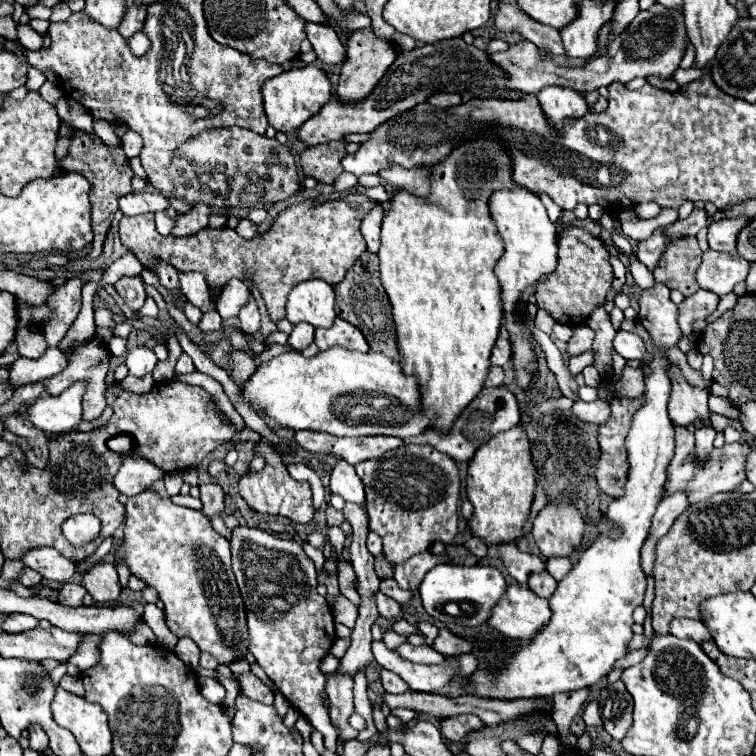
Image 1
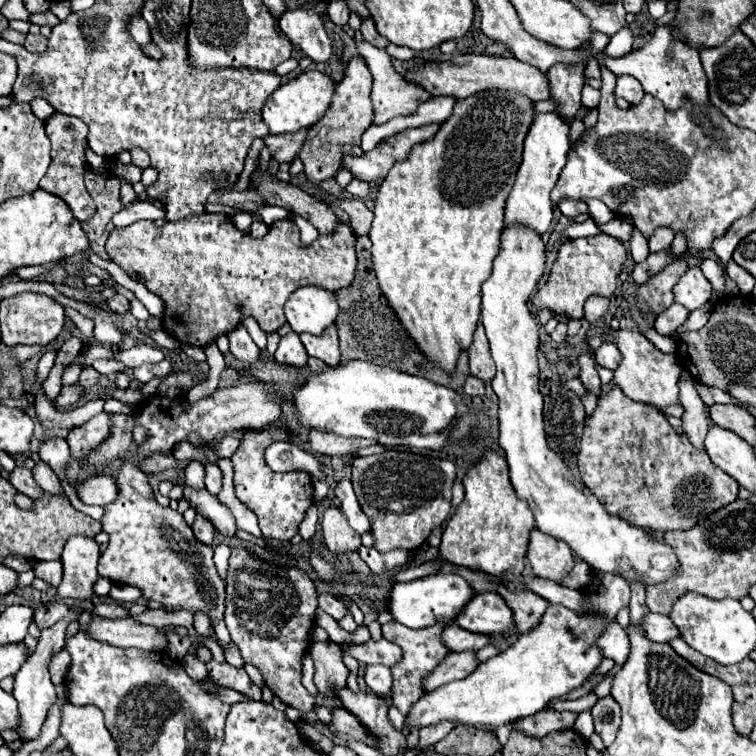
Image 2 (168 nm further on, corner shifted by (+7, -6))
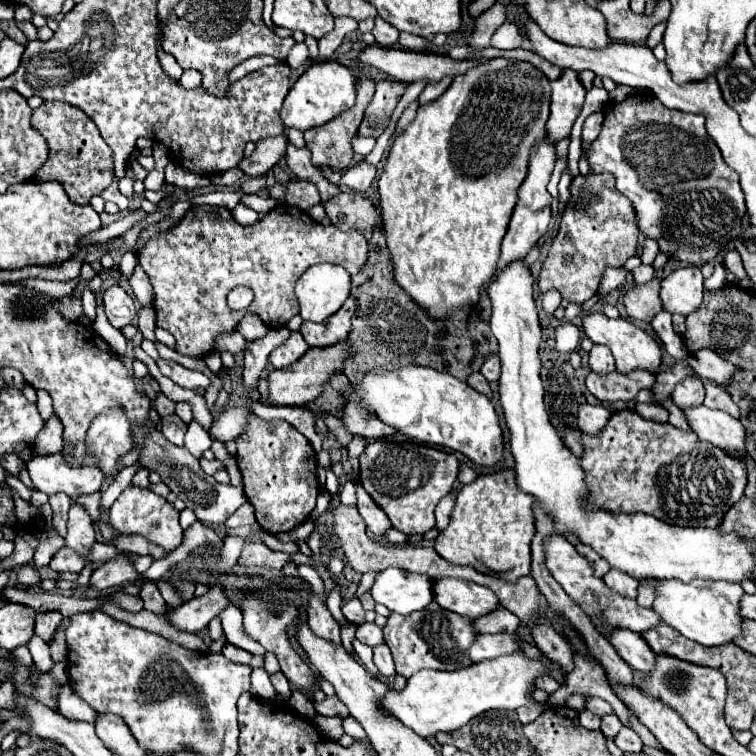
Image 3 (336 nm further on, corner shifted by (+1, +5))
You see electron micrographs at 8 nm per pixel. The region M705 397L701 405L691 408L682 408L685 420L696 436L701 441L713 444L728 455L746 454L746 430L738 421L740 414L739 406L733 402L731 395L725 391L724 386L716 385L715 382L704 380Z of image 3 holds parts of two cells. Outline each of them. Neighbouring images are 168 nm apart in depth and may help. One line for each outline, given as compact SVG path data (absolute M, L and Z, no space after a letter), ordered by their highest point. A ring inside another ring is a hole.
M704 380L705 397L703 405L708 409L721 410L731 417L738 418L739 406L733 402L731 395L725 391L724 386L716 385L715 382Z
M696 405L691 408L682 408L685 420L701 441L713 444L728 455L746 454L746 430L738 418L731 417L721 410L708 409L705 405Z

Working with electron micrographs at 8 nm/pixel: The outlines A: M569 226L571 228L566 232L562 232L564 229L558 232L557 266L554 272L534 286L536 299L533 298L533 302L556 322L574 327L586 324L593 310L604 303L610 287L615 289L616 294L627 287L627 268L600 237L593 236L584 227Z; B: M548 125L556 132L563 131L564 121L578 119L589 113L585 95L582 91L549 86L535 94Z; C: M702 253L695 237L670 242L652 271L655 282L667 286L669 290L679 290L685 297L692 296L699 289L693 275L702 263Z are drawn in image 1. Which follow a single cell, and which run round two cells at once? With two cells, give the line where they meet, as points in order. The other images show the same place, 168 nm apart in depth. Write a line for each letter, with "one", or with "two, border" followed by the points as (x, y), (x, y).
A: two, border (611, 252), (609, 255), (612, 271), (611, 286)
B: one
C: one

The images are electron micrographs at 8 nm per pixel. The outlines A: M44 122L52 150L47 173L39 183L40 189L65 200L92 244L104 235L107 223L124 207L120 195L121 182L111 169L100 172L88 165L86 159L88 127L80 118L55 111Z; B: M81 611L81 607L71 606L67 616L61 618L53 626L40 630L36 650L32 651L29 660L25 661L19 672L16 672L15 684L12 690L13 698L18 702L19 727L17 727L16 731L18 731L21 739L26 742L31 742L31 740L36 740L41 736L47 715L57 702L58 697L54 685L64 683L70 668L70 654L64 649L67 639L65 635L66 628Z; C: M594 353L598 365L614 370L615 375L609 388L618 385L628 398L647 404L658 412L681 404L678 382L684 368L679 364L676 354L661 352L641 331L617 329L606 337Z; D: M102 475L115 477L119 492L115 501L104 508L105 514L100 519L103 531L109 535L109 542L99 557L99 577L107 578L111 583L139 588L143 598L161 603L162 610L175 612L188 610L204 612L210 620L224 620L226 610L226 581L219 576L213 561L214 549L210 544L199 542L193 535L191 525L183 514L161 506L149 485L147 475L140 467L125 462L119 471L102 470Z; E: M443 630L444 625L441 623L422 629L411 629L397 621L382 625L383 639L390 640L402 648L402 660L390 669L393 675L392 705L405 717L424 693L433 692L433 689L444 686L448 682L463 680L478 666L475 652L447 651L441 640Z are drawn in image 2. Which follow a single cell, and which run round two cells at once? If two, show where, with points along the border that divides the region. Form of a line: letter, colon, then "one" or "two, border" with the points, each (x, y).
A: two, border (87, 164), (83, 168), (83, 183), (93, 201), (95, 209), (94, 214), (81, 223)
B: two, border (64, 649), (61, 649), (50, 660), (48, 671), (49, 677), (54, 684)
C: two, border (604, 342), (612, 341), (620, 352), (620, 363), (614, 370)
D: one
E: two, border (448, 652), (423, 677), (421, 688), (424, 692)

